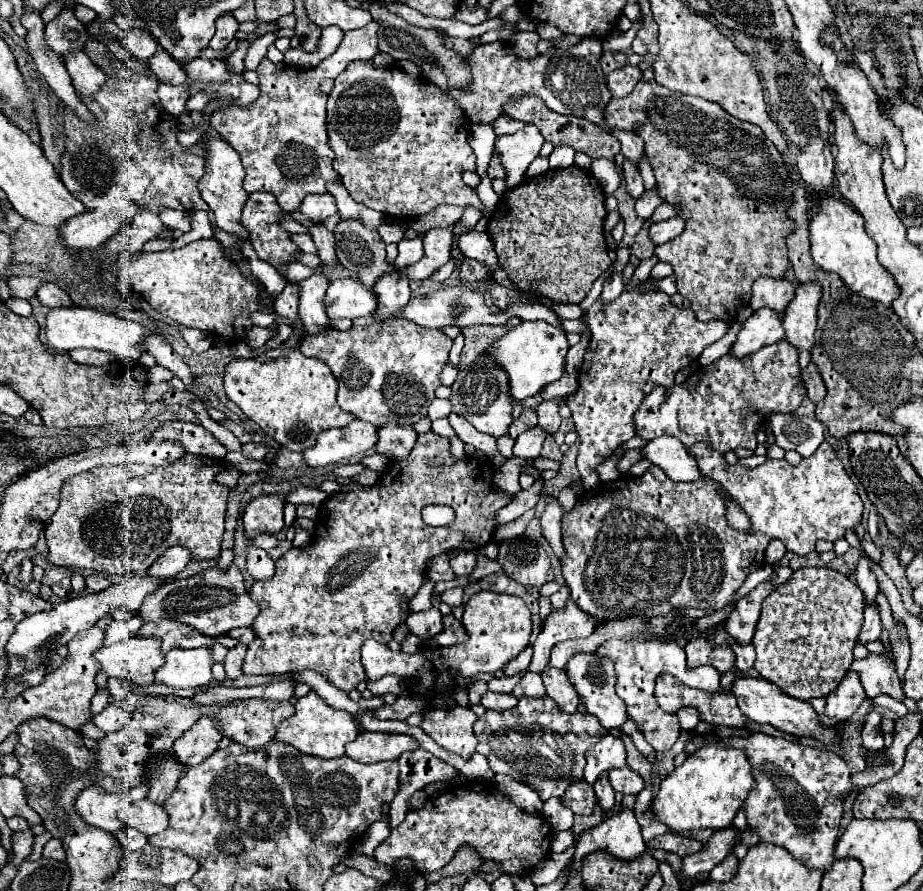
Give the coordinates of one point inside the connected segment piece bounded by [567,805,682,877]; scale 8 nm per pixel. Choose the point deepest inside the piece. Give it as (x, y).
(619, 836)

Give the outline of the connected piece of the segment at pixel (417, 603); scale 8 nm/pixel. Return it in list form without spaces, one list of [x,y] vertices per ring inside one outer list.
[[[427,581],[427,583],[421,585],[421,589],[419,589],[417,595],[415,595],[413,601],[409,603],[411,613],[425,611],[432,607],[431,594],[434,586],[434,581]]]

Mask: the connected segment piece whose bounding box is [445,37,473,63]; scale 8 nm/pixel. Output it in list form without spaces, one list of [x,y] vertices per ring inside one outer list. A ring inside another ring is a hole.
[[[447,37],[445,39],[445,45],[449,45],[449,49],[457,49],[457,53],[461,53],[461,59],[465,63],[469,59],[469,53],[473,53],[473,43],[469,39],[453,39],[453,37]]]

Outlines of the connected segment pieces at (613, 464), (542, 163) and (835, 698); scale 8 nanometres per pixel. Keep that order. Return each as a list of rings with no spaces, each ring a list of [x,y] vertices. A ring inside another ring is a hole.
[[[619,450],[597,467],[597,473],[602,483],[613,483],[619,479],[620,473],[617,469],[617,463],[623,453],[625,450]]]
[[[537,157],[531,165],[529,165],[529,169],[527,169],[527,177],[533,177],[533,175],[543,175],[545,171],[549,169],[549,161],[547,161],[547,157]]]
[[[847,673],[845,679],[839,683],[839,687],[825,697],[827,699],[825,715],[845,721],[859,709],[859,705],[865,701],[865,697],[867,695],[859,683],[859,675]]]

